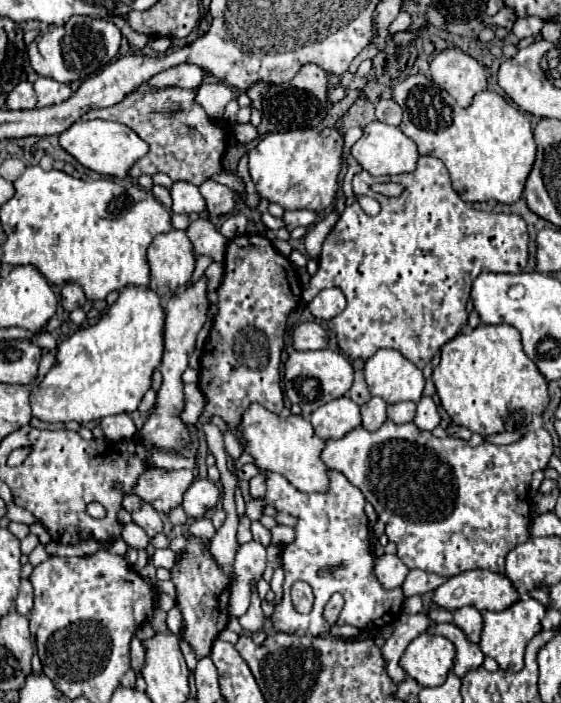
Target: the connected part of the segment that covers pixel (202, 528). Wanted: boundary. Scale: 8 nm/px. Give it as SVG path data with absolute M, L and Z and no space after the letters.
M200 517L190 525L190 533L200 539L210 539L216 533L216 529L212 527L212 521L208 517Z

